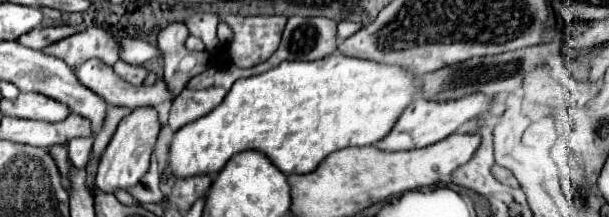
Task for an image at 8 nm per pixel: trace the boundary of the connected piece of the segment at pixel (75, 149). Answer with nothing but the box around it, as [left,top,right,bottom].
[69,138,91,168]

